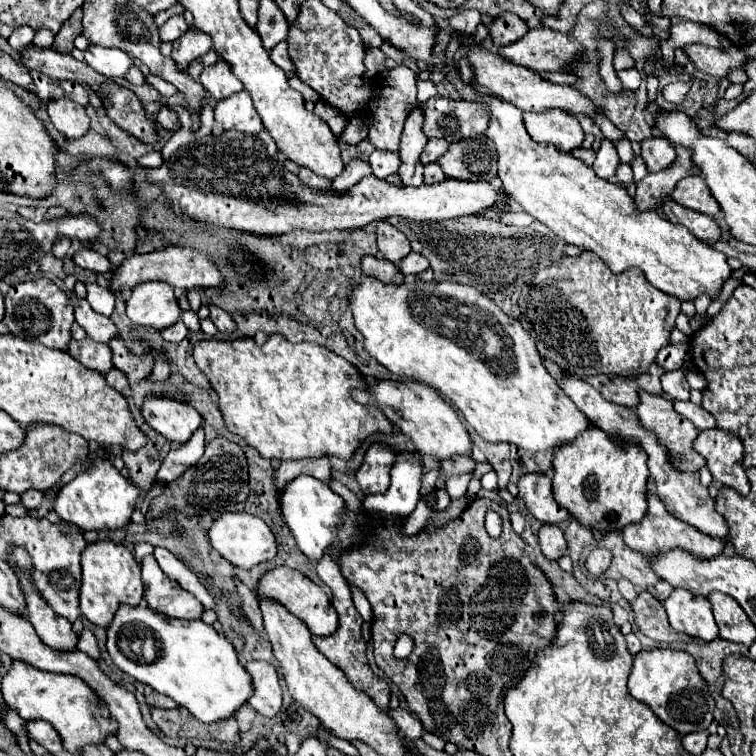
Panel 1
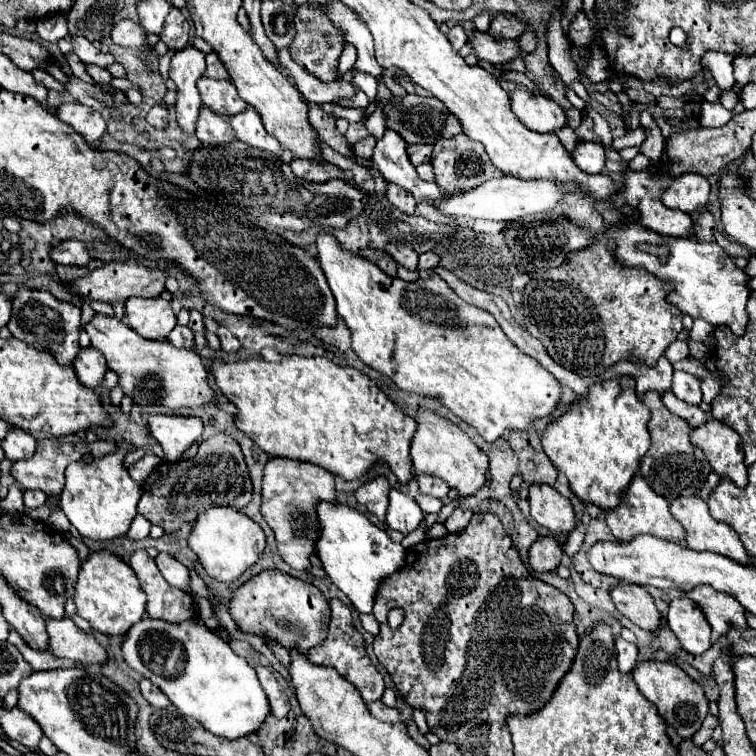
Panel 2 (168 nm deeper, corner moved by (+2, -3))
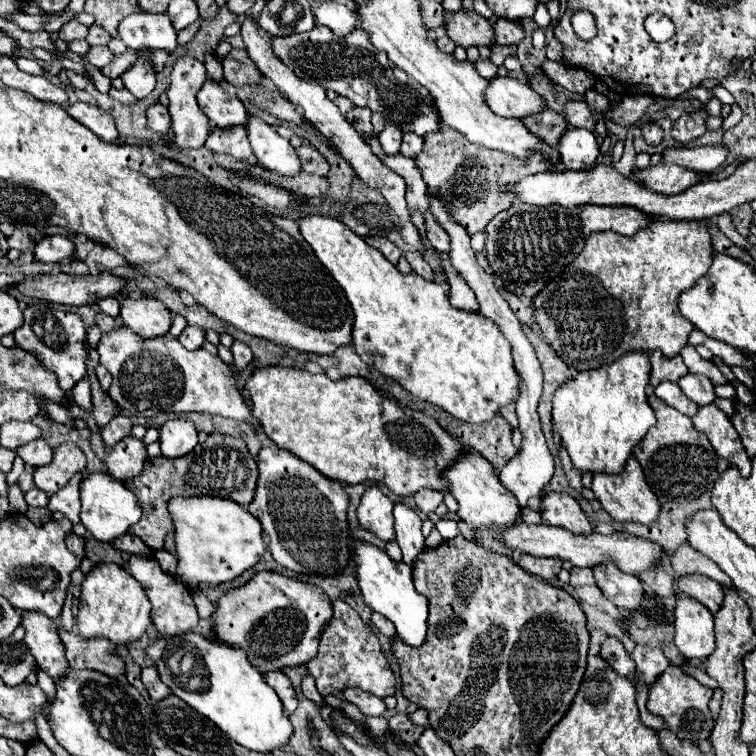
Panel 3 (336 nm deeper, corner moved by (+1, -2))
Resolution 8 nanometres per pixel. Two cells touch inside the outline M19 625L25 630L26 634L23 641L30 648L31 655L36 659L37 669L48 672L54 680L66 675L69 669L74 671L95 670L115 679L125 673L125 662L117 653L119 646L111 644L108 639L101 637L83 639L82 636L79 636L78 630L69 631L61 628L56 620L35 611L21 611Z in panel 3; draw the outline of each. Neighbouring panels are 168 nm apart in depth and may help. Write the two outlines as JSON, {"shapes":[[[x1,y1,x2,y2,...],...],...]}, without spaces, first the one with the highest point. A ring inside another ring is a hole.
{"shapes":[[[21,611,19,625,25,630,23,641,36,659,37,669,48,672,54,680,66,675,69,664,56,620,41,612]],[[61,627,58,634,65,648,69,669,95,670,115,679,124,675,125,662,117,653,119,646,111,644,108,639,83,639,78,630,69,631]]]}

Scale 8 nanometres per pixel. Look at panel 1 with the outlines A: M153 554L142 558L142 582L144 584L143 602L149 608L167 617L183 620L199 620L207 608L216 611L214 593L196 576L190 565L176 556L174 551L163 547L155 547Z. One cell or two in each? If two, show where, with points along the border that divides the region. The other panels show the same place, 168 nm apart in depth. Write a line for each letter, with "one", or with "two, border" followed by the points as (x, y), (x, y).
A: two, border (153, 554), (152, 556), (160, 570), (170, 580), (190, 591), (205, 608)

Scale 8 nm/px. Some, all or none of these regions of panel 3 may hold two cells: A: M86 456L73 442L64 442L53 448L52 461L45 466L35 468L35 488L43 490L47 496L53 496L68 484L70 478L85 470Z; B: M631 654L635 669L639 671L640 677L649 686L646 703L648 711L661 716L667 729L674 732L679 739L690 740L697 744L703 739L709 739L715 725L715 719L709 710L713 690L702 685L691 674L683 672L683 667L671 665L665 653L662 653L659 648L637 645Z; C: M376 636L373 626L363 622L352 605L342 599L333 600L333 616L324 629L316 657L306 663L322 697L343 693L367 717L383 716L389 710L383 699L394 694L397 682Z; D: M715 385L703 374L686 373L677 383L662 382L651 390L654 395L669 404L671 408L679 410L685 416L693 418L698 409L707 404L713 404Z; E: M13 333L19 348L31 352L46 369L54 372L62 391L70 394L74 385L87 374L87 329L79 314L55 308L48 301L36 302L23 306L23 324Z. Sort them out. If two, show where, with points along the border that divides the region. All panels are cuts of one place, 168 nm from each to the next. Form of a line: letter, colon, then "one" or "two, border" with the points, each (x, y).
A: one
B: two, border (671, 666), (668, 666), (648, 685)
C: two, border (343, 692), (347, 687), (357, 687), (383, 698)
D: two, border (677, 383), (681, 391), (700, 407)
E: one

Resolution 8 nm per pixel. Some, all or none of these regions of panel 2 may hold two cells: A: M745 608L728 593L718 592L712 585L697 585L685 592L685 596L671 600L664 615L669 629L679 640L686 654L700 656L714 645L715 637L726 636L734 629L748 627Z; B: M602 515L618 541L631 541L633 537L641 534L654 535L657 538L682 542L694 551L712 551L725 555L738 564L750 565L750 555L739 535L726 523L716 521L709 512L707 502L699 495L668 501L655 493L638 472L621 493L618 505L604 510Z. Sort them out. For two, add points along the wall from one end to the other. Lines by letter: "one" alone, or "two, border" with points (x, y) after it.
A: two, border (685, 596), (700, 608), (715, 636)
B: two, border (669, 501), (670, 514), (685, 533), (682, 541)

